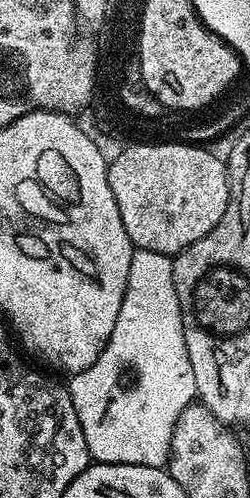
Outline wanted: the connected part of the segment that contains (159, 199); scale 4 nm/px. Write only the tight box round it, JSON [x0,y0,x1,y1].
[107,141,231,255]

